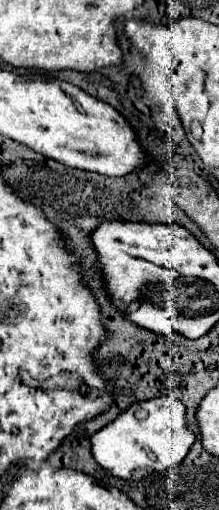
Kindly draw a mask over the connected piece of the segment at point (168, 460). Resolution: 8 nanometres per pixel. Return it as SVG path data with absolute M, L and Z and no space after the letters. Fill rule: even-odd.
M175 396L137 402L91 438L93 458L113 476L131 482L139 482L153 472L167 472L183 462L195 442L195 432L187 426L185 412L185 404Z

